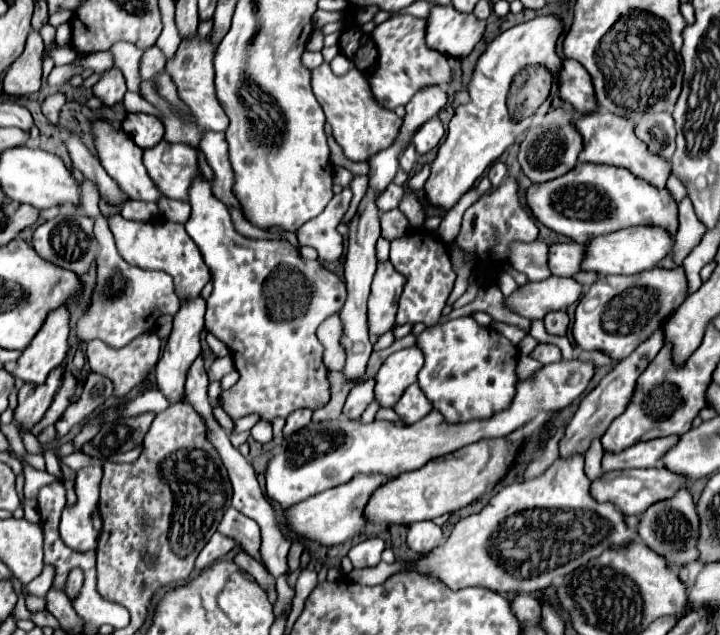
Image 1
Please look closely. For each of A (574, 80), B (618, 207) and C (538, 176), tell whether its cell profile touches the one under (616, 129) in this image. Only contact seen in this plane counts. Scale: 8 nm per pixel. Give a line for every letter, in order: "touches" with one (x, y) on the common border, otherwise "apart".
A: touches (587, 113)
B: touches (627, 169)
C: touches (579, 135)

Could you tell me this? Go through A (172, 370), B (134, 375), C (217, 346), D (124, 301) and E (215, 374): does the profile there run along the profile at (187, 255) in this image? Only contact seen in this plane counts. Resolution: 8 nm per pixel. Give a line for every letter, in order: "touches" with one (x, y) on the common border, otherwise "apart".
A: touches (189, 297)
B: apart
C: apart
D: touches (140, 267)
E: apart

